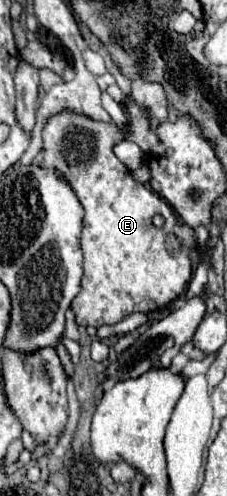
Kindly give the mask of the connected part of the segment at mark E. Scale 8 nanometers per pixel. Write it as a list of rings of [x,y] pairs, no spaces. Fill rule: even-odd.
[[[59,113],[47,121],[43,139],[45,155],[41,165],[57,169],[73,185],[73,191],[85,207],[81,237],[83,279],[81,291],[71,303],[77,325],[113,325],[135,311],[147,315],[175,301],[191,279],[195,229],[179,223],[173,209],[157,193],[133,181],[129,169],[111,151],[119,141],[117,125],[99,123],[83,115]],[[83,149],[93,149],[93,153],[89,155]],[[153,215],[165,219],[161,229],[151,225]],[[171,231],[183,239],[183,249],[173,257],[165,249],[165,235]]]

